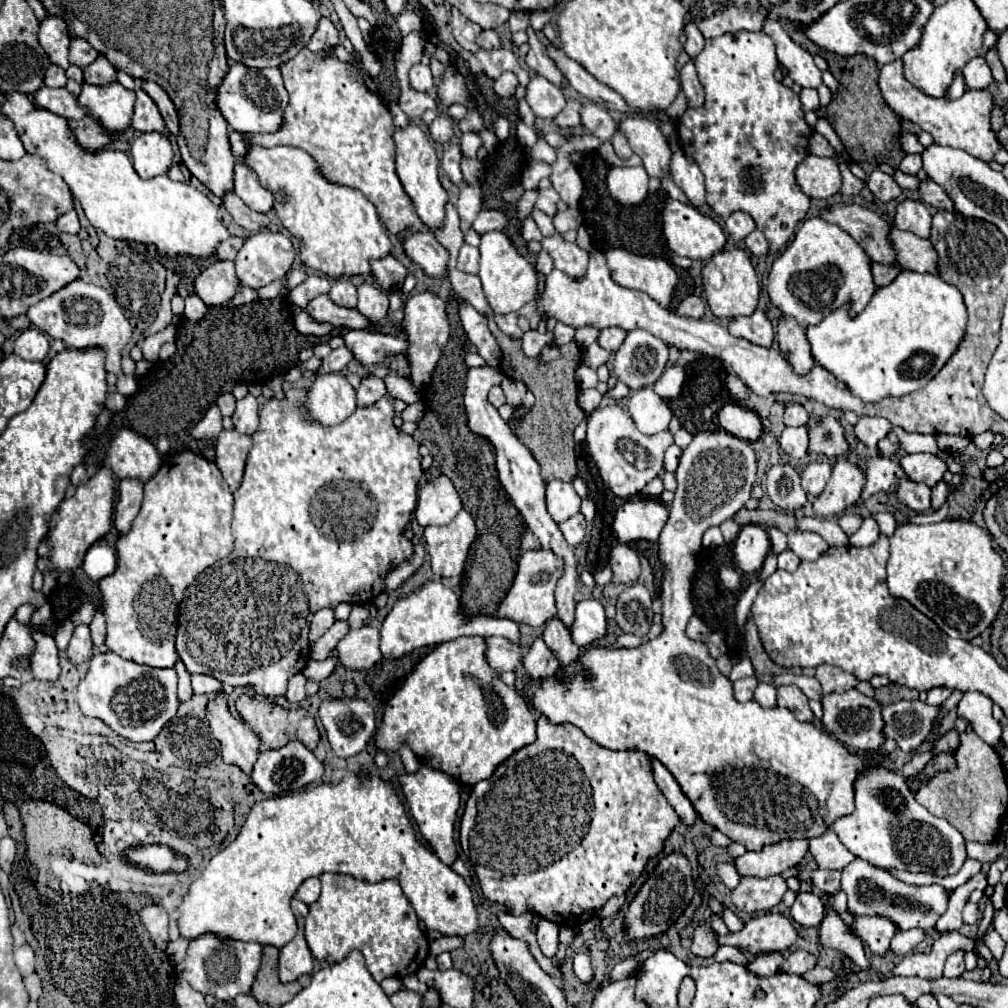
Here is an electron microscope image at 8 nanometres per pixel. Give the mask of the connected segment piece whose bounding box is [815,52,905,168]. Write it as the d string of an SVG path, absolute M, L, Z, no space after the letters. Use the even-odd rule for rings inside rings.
M825 54L823 58L827 58L829 62L829 72L839 80L839 90L833 94L829 106L821 106L817 108L817 116L825 118L837 132L837 136L841 138L847 156L853 162L863 162L867 160L869 164L889 164L893 168L899 168L901 158L905 156L905 152L901 150L897 138L901 132L901 124L899 124L899 116L887 108L887 102L881 98L879 86L877 86L877 76L879 76L879 66L873 58L865 56L865 54L855 54L855 56L837 56L837 54ZM849 58L857 58L857 68L851 66L851 74L847 74L847 60Z

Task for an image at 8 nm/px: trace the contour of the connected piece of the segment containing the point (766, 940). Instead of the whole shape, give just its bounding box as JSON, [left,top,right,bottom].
[718,912,799,954]

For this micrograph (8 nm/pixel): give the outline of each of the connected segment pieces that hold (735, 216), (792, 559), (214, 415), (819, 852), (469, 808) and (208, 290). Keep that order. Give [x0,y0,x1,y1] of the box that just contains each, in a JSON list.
[[727,212,755,240],[779,550,801,572],[191,404,223,440],[809,830,855,870],[459,716,681,926],[195,260,239,306]]

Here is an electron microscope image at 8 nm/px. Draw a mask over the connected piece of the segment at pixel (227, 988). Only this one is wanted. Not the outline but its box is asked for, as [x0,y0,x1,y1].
[177,932,263,1002]

